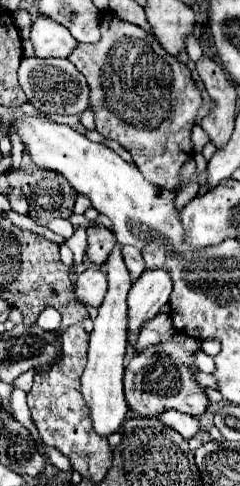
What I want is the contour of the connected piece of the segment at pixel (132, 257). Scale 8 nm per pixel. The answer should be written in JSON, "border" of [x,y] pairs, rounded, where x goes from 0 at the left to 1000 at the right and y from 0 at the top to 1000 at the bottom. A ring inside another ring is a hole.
{"border":[[[513,508],[513,533],[521,533],[521,541],[529,541],[529,553],[538,553],[538,562],[546,562],[546,578],[563,578],[563,574],[579,574],[579,566],[604,558],[604,537],[596,537],[596,529],[579,525],[579,516],[563,512],[563,508]]]}

